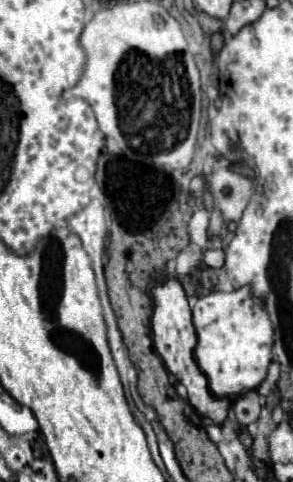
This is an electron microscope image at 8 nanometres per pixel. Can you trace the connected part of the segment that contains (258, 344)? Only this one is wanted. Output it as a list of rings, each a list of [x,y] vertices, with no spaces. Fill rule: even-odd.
[[[250,287],[230,293],[210,291],[208,295],[198,297],[192,317],[198,335],[194,357],[202,373],[208,377],[210,391],[216,397],[228,397],[234,401],[244,391],[256,389],[264,381],[272,361],[274,329],[264,307],[254,303]]]

